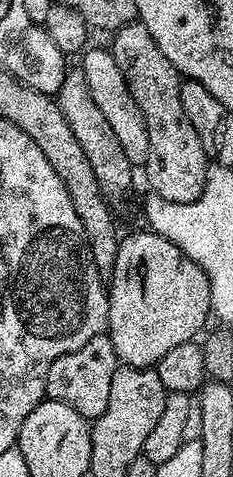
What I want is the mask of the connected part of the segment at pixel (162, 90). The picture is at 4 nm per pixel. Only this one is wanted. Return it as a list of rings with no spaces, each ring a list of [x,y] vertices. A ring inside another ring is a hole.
[[[141,22],[125,24],[113,36],[114,41],[108,44],[109,50],[116,58],[116,66],[120,66],[120,74],[124,74],[124,82],[128,82],[128,90],[136,106],[140,106],[140,114],[144,114],[148,126],[148,162],[144,172],[150,183],[149,191],[168,202],[196,202],[196,198],[204,194],[208,161],[196,130],[192,130],[192,122],[188,122],[188,114],[184,114],[184,102],[180,102],[184,77],[172,62],[168,62],[148,26]]]

